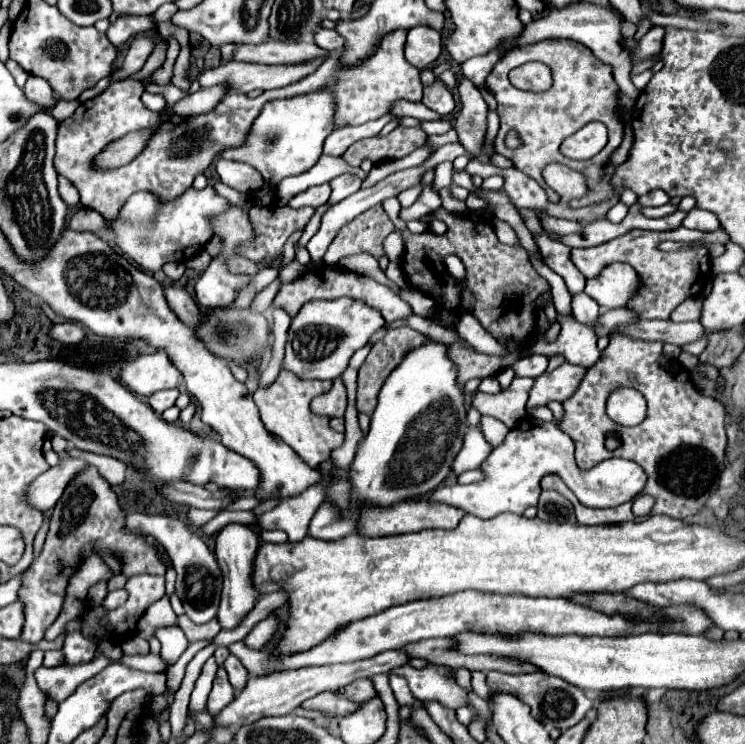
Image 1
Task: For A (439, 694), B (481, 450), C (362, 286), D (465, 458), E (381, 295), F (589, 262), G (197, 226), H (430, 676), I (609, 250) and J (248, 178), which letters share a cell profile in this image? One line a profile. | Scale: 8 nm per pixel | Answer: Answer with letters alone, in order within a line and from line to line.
A H
B D
C E
F I
G
J

